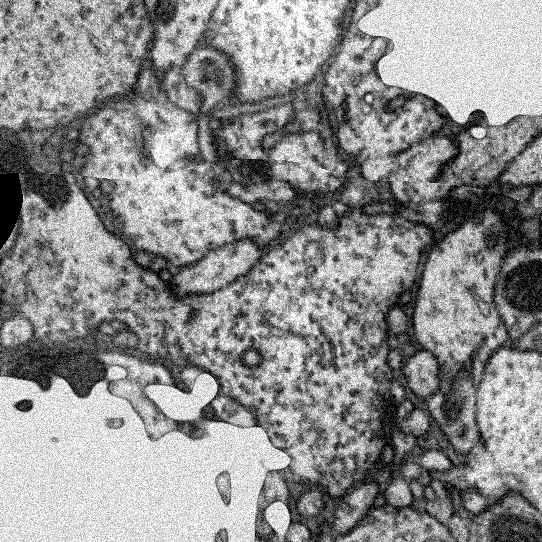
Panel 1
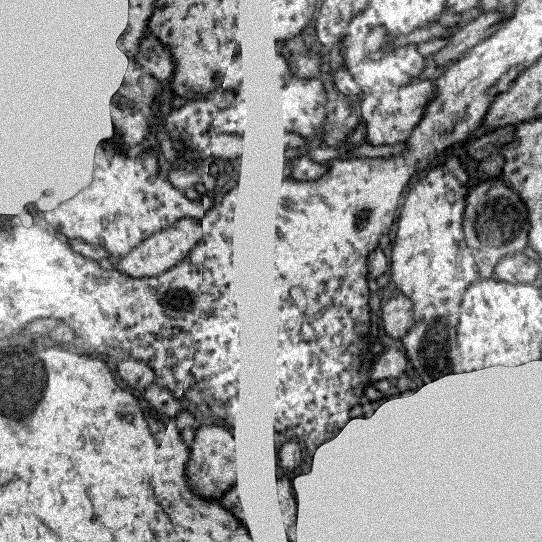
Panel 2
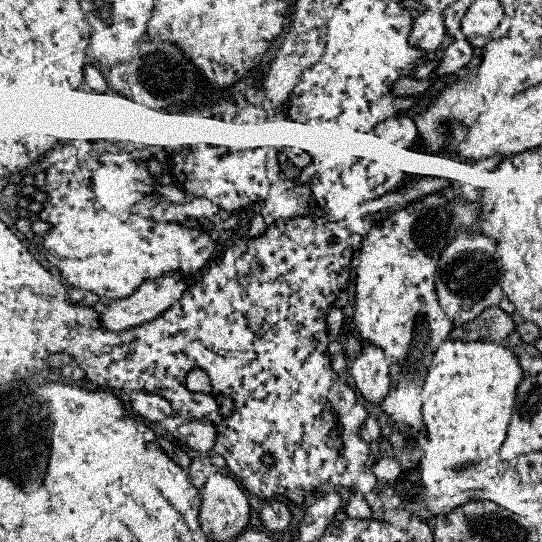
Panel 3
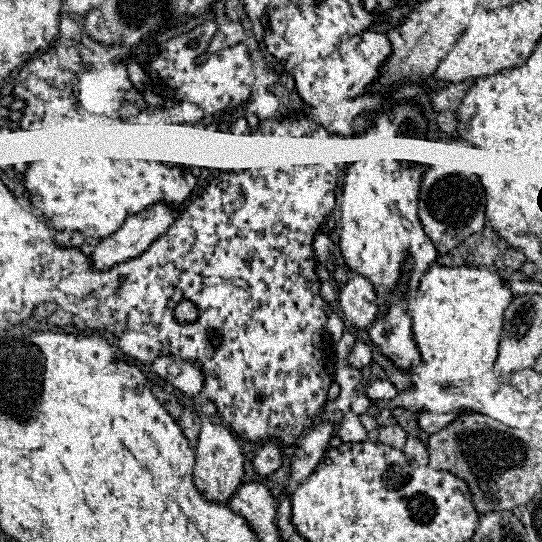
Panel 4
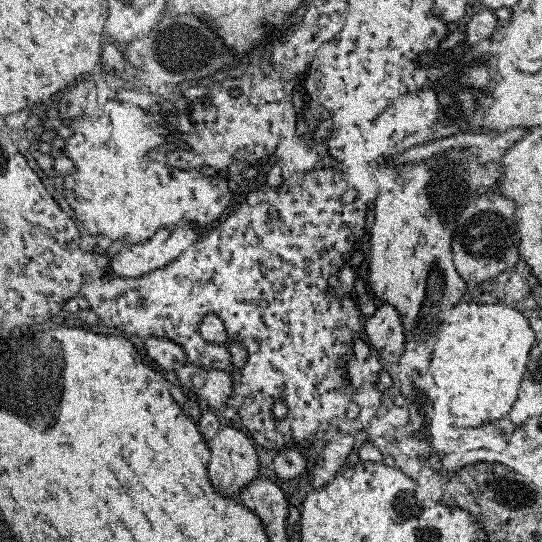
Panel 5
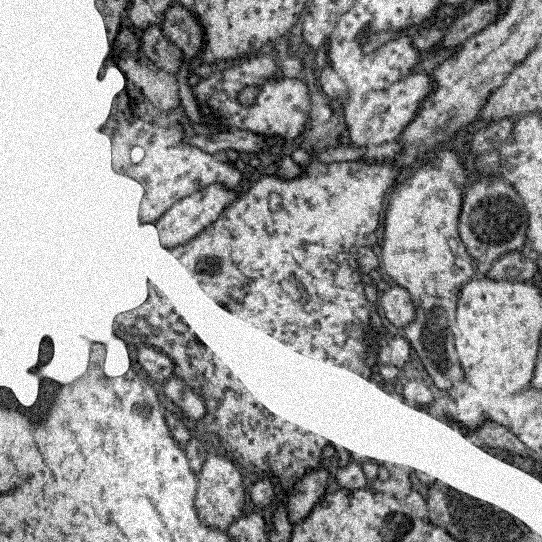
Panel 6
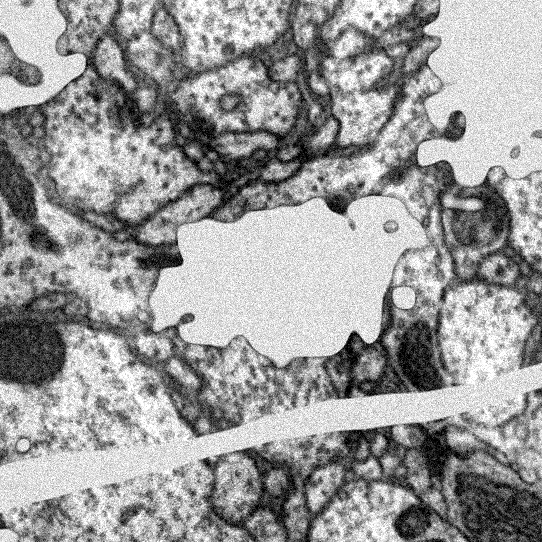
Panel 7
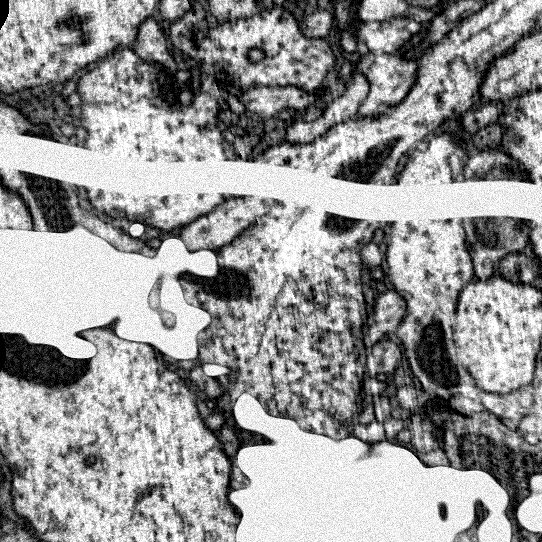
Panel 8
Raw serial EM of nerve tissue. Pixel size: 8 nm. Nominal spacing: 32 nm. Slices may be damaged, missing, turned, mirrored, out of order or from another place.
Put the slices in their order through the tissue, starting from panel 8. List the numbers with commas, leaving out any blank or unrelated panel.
8, 7, 2, 6, 1, 4, 3, 5

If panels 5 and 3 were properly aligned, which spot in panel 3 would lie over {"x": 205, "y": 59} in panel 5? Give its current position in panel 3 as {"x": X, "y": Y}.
{"x": 186, "y": 86}

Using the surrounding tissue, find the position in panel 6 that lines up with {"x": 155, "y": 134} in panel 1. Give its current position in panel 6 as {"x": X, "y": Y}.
{"x": 136, "y": 92}

